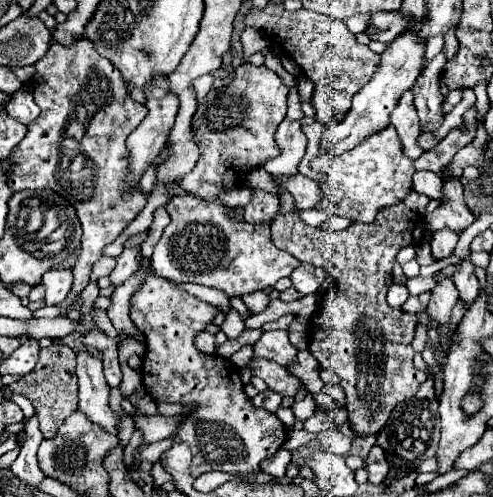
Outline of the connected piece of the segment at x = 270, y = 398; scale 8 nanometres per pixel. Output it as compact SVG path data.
M267 389L264 392L260 392L252 400L252 403L254 403L254 407L260 407L260 409L266 409L270 413L275 413L282 403L282 396L279 393Z

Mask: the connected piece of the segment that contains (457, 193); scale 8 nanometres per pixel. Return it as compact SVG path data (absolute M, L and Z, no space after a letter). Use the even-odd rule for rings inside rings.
M450 179L444 183L444 193L450 199L448 203L442 203L434 213L424 215L424 225L428 231L442 231L450 229L456 231L458 235L472 225L474 215L466 207L464 197L462 197L462 185L458 179Z

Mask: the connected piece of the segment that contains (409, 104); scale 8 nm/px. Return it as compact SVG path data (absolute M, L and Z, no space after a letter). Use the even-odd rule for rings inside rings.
M406 91L406 95L402 95L402 99L398 101L398 107L390 115L390 123L394 125L398 137L404 145L404 155L410 159L418 159L422 155L422 151L416 145L416 139L422 133L422 129L418 123L412 91Z

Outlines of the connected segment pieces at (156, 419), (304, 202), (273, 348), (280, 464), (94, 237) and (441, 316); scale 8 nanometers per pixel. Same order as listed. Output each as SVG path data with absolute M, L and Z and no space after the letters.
M152 415L152 417L138 417L136 427L144 431L144 441L154 443L162 441L166 437L172 437L174 431L178 429L182 417L164 417L164 415Z
M302 173L294 175L294 179L286 179L286 187L290 187L290 195L294 195L294 205L298 209L310 209L322 199L318 183Z
M264 331L253 348L253 357L268 359L278 365L288 365L298 353L288 341L288 331Z
M280 449L274 457L266 459L266 461L260 465L260 469L262 469L266 475L270 475L270 477L280 479L280 477L286 475L286 467L288 467L288 463L290 463L290 457L292 457L290 451Z
M80 39L70 47L58 47L56 43L52 43L48 53L36 63L36 75L40 75L42 81L34 89L34 101L42 109L42 113L36 123L28 127L26 137L8 157L10 161L14 161L14 171L10 171L10 187L14 191L52 189L76 209L84 235L82 253L72 269L72 291L80 293L88 285L90 269L102 257L102 249L112 243L130 221L138 217L148 201L148 195L142 193L142 189L134 189L130 191L130 195L120 195L122 187L126 187L126 171L130 171L126 137L134 131L134 127L138 127L138 123L142 123L148 109L128 95L126 85L122 83L122 73L106 57L102 57L88 39Z
M436 273L436 277L438 277L438 287L432 291L432 297L428 303L428 313L440 321L438 335L446 335L444 327L452 315L452 307L458 303L458 291L454 289L454 283L450 277L440 277L438 273Z

